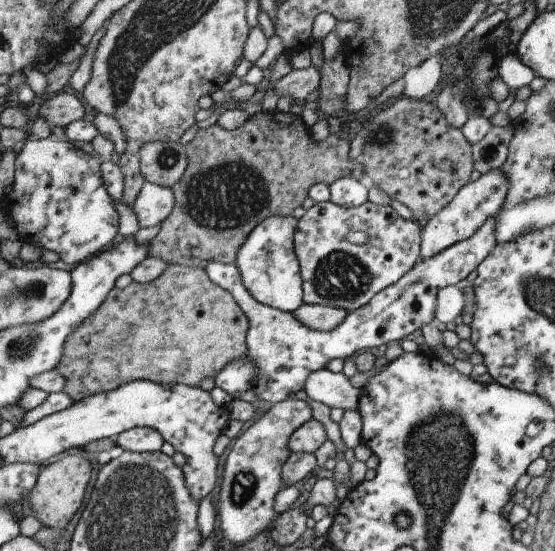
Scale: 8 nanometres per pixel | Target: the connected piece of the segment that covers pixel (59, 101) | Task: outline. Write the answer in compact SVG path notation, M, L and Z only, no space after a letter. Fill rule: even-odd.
M64 90L51 95L42 103L37 111L37 116L45 120L49 126L64 128L67 124L81 119L83 115L82 104L74 95Z

